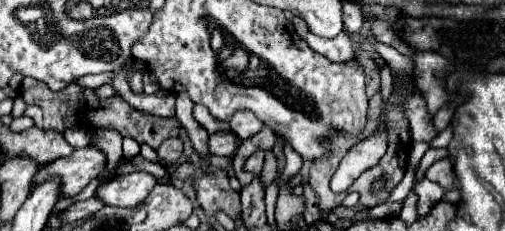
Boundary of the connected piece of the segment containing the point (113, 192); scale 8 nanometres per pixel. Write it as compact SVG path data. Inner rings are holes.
M136 171L136 173L118 175L116 179L112 179L112 183L106 183L104 187L100 187L96 195L104 199L106 205L132 209L132 207L138 207L150 195L154 185L158 185L156 177L144 171Z

